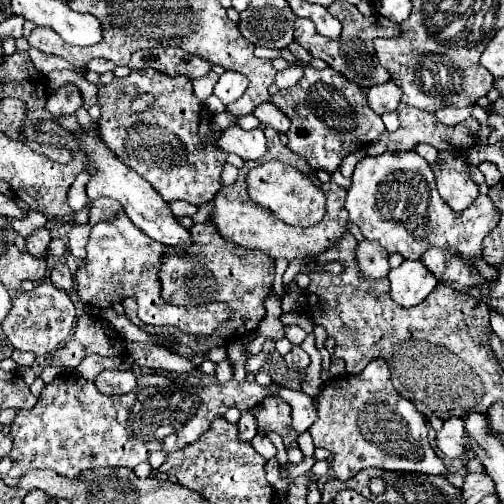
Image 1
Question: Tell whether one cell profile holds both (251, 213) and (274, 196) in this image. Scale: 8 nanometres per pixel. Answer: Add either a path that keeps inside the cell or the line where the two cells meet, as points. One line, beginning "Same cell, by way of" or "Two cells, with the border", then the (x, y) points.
Two cells, with the border (246, 175), (247, 192), (249, 198), (254, 203), (272, 211), (284, 223), (300, 227)

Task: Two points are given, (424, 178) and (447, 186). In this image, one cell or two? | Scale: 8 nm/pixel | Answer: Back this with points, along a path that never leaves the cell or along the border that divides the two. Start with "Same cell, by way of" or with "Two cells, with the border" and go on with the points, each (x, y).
Two cells, with the border (431, 166), (440, 197), (454, 211), (462, 212), (464, 209), (467, 209), (480, 194)

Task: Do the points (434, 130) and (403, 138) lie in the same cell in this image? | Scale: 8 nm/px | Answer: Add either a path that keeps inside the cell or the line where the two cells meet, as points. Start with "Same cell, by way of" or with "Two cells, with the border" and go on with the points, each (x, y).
Same cell, by way of (420, 135)

